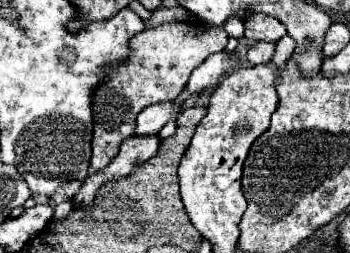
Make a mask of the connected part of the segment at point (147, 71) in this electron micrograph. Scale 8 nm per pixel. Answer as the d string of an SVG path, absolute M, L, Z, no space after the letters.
M164 23L154 29L144 29L130 39L130 55L118 65L104 71L102 83L92 97L92 159L90 167L100 171L118 153L124 139L134 135L136 115L160 101L172 101L188 83L192 69L196 69L208 55L226 49L228 35L222 27L192 27L184 23Z

